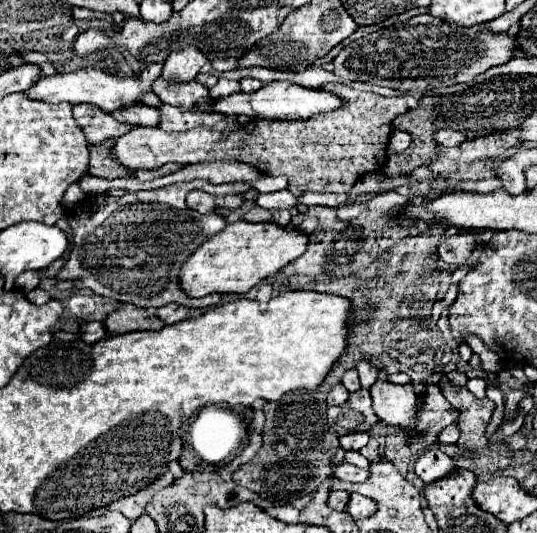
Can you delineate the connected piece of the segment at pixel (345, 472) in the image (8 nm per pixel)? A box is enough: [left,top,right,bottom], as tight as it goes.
[334,463,368,483]

